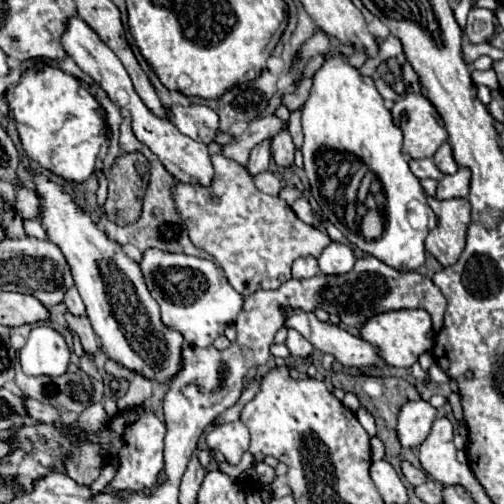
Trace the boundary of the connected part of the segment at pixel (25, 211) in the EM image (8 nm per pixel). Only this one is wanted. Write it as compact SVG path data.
M25 186L17 192L17 212L23 220L39 220L41 222L39 198Z

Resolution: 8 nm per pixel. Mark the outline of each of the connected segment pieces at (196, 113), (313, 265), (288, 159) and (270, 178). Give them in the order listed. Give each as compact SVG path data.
M165 104L169 120L189 138L209 144L219 134L219 118L207 106L181 106L181 104Z
M305 256L305 258L297 258L293 262L293 278L311 278L317 276L321 270L317 266L317 260L313 256Z
M281 130L277 136L273 136L273 146L271 148L273 148L273 160L277 162L277 166L281 166L281 168L293 166L295 146L293 146L287 130Z
M261 172L261 174L251 176L251 178L253 178L255 186L257 186L261 192L265 192L265 194L279 194L279 190L281 190L279 178L275 178L271 172Z

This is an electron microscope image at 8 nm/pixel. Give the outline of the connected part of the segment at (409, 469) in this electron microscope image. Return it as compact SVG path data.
M403 462L403 472L405 472L407 480L409 480L411 484L415 484L415 486L427 480L427 474L425 474L423 470L417 470L417 468L413 468L409 462Z

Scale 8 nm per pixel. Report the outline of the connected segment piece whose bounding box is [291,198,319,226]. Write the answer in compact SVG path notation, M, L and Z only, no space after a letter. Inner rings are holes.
M299 198L293 206L291 206L293 210L295 210L295 214L303 220L303 222L307 222L307 224L313 224L313 226L319 226L319 220L313 216L313 210L311 210L311 204L305 200L305 198Z

